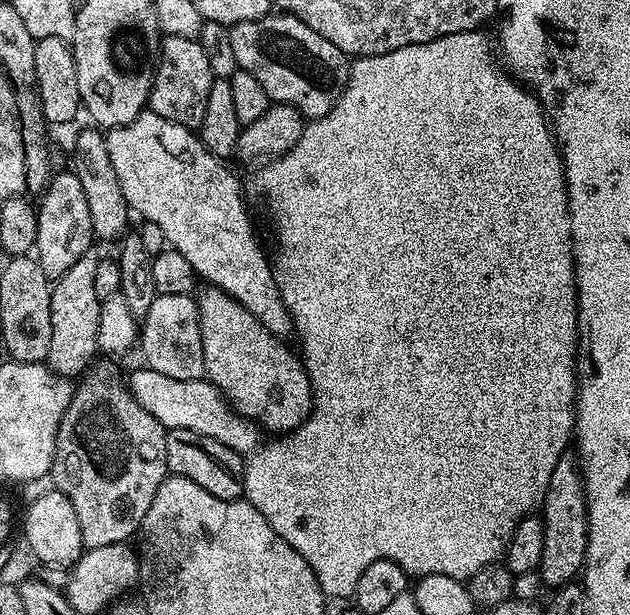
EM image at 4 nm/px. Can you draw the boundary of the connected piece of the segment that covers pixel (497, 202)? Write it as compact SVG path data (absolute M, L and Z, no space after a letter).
M475 29L475 30L464 30L464 31L463 31L463 32L462 32L462 33L461 33L461 34L447 34L447 35L446 35L446 36L442 36L442 37L441 37L441 38L435 38L435 39L434 39L434 40L430 40L430 41L429 41L429 42L415 42L415 43L414 43L414 44L410 44L410 45L409 45L409 46L407 46L407 47L406 47L406 48L398 48L398 49L397 49L397 50L395 50L395 51L394 51L394 52L386 52L386 53L385 53L385 54L375 54L375 55L374 55L374 56L370 56L370 57L369 57L369 58L361 58L361 57L357 57L357 58L356 58L356 59L355 59L355 61L353 61L353 62L352 62L352 63L351 63L351 66L350 66L350 73L349 73L349 76L348 76L348 83L347 83L347 84L346 84L346 88L345 88L345 89L344 89L344 91L343 91L343 92L342 92L342 96L341 96L341 97L340 97L340 99L338 99L338 101L337 101L337 102L336 102L336 103L335 103L335 104L334 104L334 108L330 108L330 112L329 112L329 113L328 113L328 114L327 114L327 115L326 115L326 116L322 116L322 117L321 117L321 118L318 118L318 119L315 119L315 120L312 120L312 121L309 121L309 122L308 122L308 123L307 123L307 125L305 125L305 127L304 127L304 131L303 131L303 132L302 132L302 136L301 136L301 137L300 137L300 139L299 139L299 140L298 140L298 144L294 144L294 148L290 148L290 152L289 152L289 153L288 153L288 154L281 154L281 155L280 155L280 157L279 157L279 158L273 158L273 159L271 159L271 160L268 160L268 161L265 161L265 162L264 162L264 163L263 163L263 165L261 165L261 166L260 166L260 167L259 167L259 169L260 169L260 168L261 168L261 170L260 170L260 171L258 171L258 172L257 172L257 174L256 174L256 186L257 186L257 188L258 188L258 189L260 189L260 194L261 194L261 196L262 196L262 197L264 197L264 198L265 198L265 200L266 200L266 201L268 201L268 210L269 210L269 212L270 212L270 213L272 213L272 226L273 226L273 228L274 228L274 229L276 229L276 258L275 258L275 254L274 254L274 273L275 273L275 275L276 275L276 283L277 283L277 284L278 284L278 292L282 292L282 300L283 300L283 301L284 301L284 303L285 303L285 304L286 304L286 308L287 308L287 309L288 309L288 311L289 311L289 312L290 312L290 316L291 316L291 317L292 317L292 328L293 328L293 331L294 331L294 338L295 338L295 341L297 341L297 340L298 340L298 341L300 341L300 346L299 346L299 345L298 345L298 350L299 350L299 353L300 353L300 354L301 354L301 355L302 355L302 361L303 361L303 364L304 364L304 370L305 370L305 371L306 371L306 373L308 373L308 379L309 379L309 380L310 380L310 384L311 384L311 385L312 385L312 413L311 413L311 414L309 414L309 416L308 416L308 419L307 419L307 420L305 420L305 421L304 421L304 423L303 423L303 424L302 424L302 425L301 425L301 426L300 426L300 427L299 427L299 428L298 428L298 429L297 429L297 430L293 430L293 431L291 431L291 433L289 433L289 434L288 434L288 435L287 435L287 436L280 436L280 437L277 437L277 438L276 438L276 439L275 439L275 440L272 440L272 441L276 441L276 442L272 442L272 443L270 443L270 444L269 444L269 446L267 446L267 444L264 444L264 445L261 445L261 446L260 446L260 447L259 447L259 449L257 449L257 450L256 450L256 451L255 451L255 452L253 452L253 453L251 453L251 454L249 454L249 455L247 455L247 458L246 458L246 461L245 461L245 462L244 462L244 463L243 463L243 466L242 466L242 494L243 494L243 497L244 497L244 498L245 498L245 499L246 499L246 500L247 500L247 501L248 501L248 503L249 503L249 504L250 504L250 505L252 505L252 506L253 506L253 507L254 507L254 508L258 508L258 512L262 512L262 516L266 516L266 520L267 520L267 521L268 521L268 523L269 523L269 524L270 524L270 528L274 528L274 532L278 532L278 536L282 536L282 540L283 540L283 541L284 541L284 542L285 542L285 543L286 543L286 544L290 544L290 545L291 545L291 546L293 546L293 548L295 548L295 550L296 550L296 551L297 551L297 552L299 552L299 553L300 553L300 554L301 554L301 556L303 556L303 558L304 558L304 559L305 559L305 560L306 560L306 564L310 564L310 568L311 568L311 569L312 569L312 571L313 571L313 572L314 572L314 576L315 576L315 577L316 577L316 579L317 579L317 580L318 580L318 584L319 584L319 585L320 585L320 589L321 589L321 590L323 590L323 591L324 591L324 593L325 593L325 595L327 595L327 597L328 597L328 598L329 598L329 599L332 599L332 598L348 598L348 599L351 599L351 598L352 598L352 597L353 597L353 595L355 595L355 592L356 592L356 585L357 585L357 584L358 584L358 576L362 576L362 572L366 572L366 568L370 568L370 564L374 564L374 560L382 560L382 559L383 559L383 558L385 558L385 559L386 559L386 560L394 560L394 564L398 564L398 565L399 565L399 566L401 566L401 568L402 568L402 569L404 569L404 570L405 570L405 572L406 572L406 573L407 573L407 574L408 574L408 575L410 575L410 576L419 576L419 575L422 575L422 574L437 574L437 575L438 575L438 576L454 576L454 577L455 577L455 578L459 578L459 579L461 579L461 580L467 580L467 578L469 578L469 577L470 577L470 576L474 576L474 572L478 572L478 568L486 568L486 564L490 564L490 563L491 563L491 562L495 562L495 561L497 561L497 559L499 559L499 558L500 558L500 557L501 557L501 555L503 555L503 553L504 553L504 550L505 550L505 549L506 549L506 547L507 547L507 546L508 546L508 541L509 541L509 540L510 540L510 536L511 536L511 535L512 535L512 533L513 533L513 532L514 532L514 528L515 528L515 527L516 527L516 525L518 525L518 524L519 524L519 522L521 522L521 520L522 520L522 519L523 519L523 518L527 518L527 517L529 517L529 516L532 516L532 515L535 515L535 514L536 514L536 513L537 513L537 511L539 511L539 510L540 510L540 509L541 509L541 506L542 506L542 503L543 503L543 500L544 500L544 493L545 493L545 492L546 492L546 488L547 488L547 487L548 487L548 485L549 485L549 484L550 484L550 472L554 472L554 464L558 464L558 460L559 460L559 459L560 459L560 458L561 458L561 457L562 457L562 456L563 456L563 454L564 454L564 453L566 453L566 451L567 451L567 450L568 450L568 449L569 449L569 446L570 446L570 439L571 439L571 438L572 438L572 437L573 437L573 434L574 434L574 407L575 407L575 404L576 404L576 387L577 387L577 385L578 385L578 383L577 383L577 380L576 380L576 371L577 371L577 368L576 368L576 359L577 359L577 357L578 357L578 335L577 335L577 332L576 332L576 262L575 262L575 261L574 261L574 259L572 259L572 225L571 225L571 224L570 224L570 220L569 220L569 219L568 219L568 185L567 185L567 184L566 184L566 180L565 180L565 179L564 179L564 161L563 161L563 160L562 160L562 159L560 159L560 151L559 151L559 149L558 149L558 147L557 147L557 144L556 144L556 140L555 140L555 137L554 137L554 135L553 135L553 133L552 133L552 127L551 127L551 125L550 125L550 122L549 122L549 119L548 119L548 118L547 118L547 117L546 117L546 115L545 115L545 112L544 112L544 107L543 107L543 106L541 106L541 105L540 105L540 101L539 101L539 100L537 100L537 98L536 98L536 95L535 95L535 94L533 94L533 93L532 93L532 91L531 91L531 90L529 90L529 89L527 89L527 88L525 88L525 87L524 87L524 86L523 86L523 85L521 85L521 83L519 83L519 82L517 82L517 81L515 81L515 80L514 80L514 79L513 79L513 77L512 77L512 75L511 75L511 73L508 73L508 72L505 72L505 71L504 71L504 70L503 70L503 69L502 69L502 66L501 66L501 63L500 63L500 62L499 62L499 61L498 61L498 58L497 58L497 55L496 55L496 54L495 54L495 53L494 53L494 42L493 42L493 39L492 39L492 42L491 42L491 40L490 40L490 39L488 39L488 38L487 38L487 36L486 36L486 35L484 35L484 34L480 34L480 33L484 33L484 32L481 32L481 31L480 31L480 30L479 30L479 29Z

